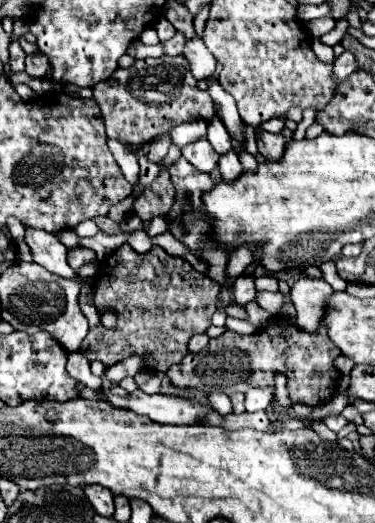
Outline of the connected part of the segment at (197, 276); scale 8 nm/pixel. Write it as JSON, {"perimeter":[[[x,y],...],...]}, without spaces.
{"perimeter":[[[122,244],[110,258],[106,258],[106,264],[108,268],[104,276],[98,280],[94,290],[94,304],[98,310],[106,306],[114,308],[118,312],[118,328],[116,330],[104,330],[100,326],[90,328],[88,336],[82,342],[80,352],[86,352],[90,360],[100,360],[104,366],[112,366],[130,354],[150,354],[150,370],[166,372],[172,364],[178,364],[186,356],[188,340],[208,330],[210,318],[216,312],[216,296],[220,292],[218,284],[214,284],[214,280],[206,280],[206,276],[196,272],[188,260],[170,256],[162,248],[154,248],[148,254],[138,254],[128,244]]]}

